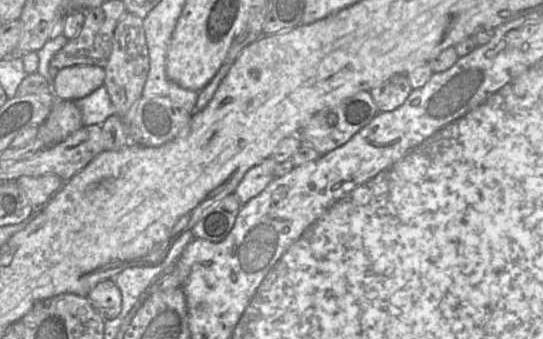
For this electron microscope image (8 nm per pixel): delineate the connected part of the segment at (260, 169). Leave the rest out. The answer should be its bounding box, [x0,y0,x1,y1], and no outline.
[234,158,276,205]

